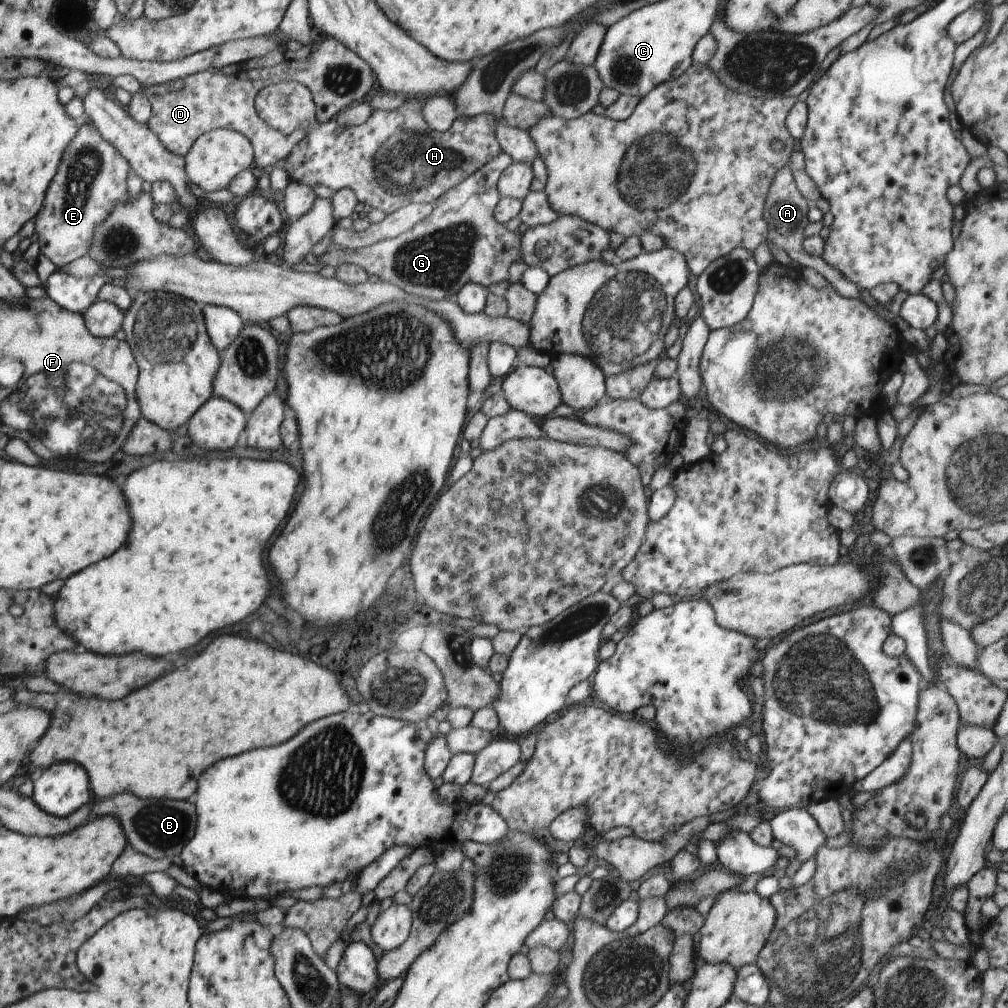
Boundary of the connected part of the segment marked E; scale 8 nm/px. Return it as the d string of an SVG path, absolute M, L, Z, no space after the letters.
M83 124L66 149L64 160L46 193L46 210L37 214L35 232L40 252L57 269L86 256L94 239L94 230L108 216L116 202L129 198L127 188L130 161L90 124Z

